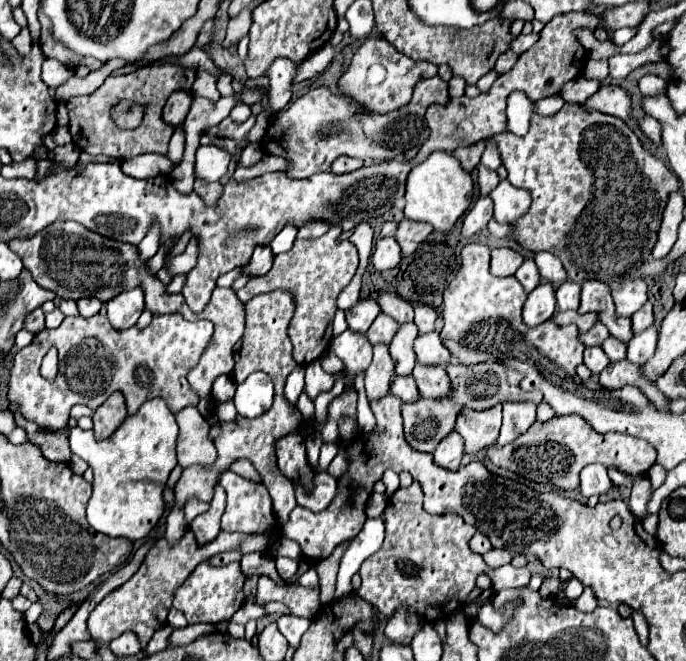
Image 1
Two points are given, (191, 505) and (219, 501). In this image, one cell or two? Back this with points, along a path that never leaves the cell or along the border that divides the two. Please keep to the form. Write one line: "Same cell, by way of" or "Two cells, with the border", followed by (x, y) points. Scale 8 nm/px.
Two cells, with the border (189, 523), (192, 522), (192, 520), (194, 520), (196, 516), (199, 516), (200, 514), (204, 514), (204, 512), (207, 512), (209, 510), (209, 503)

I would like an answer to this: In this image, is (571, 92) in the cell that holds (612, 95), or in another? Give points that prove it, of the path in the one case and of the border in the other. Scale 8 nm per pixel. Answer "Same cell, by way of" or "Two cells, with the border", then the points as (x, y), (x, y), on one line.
Two cells, with the border (584, 105), (588, 101), (588, 98), (591, 98), (594, 94), (596, 94), (596, 92), (598, 92), (599, 88)

